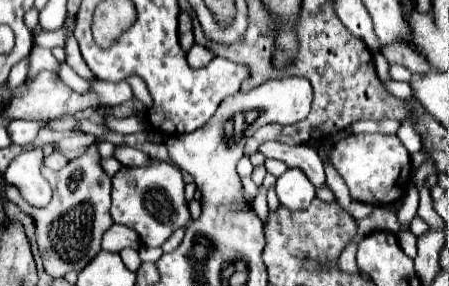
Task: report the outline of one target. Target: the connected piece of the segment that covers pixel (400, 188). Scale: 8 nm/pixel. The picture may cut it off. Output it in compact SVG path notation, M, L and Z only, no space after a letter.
M350 133L348 137L342 137L332 153L330 161L338 175L348 185L350 195L353 199L373 205L391 205L400 200L404 195L404 183L410 179L410 153L402 145L402 141L396 135L356 135Z

